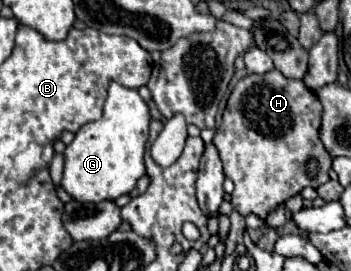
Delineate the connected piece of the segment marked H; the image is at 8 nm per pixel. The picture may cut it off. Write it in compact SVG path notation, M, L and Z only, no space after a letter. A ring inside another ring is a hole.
M270 70L266 74L250 74L242 78L236 88L232 90L222 124L216 130L214 136L214 146L218 148L218 154L224 164L224 174L234 182L234 192L232 192L232 206L242 214L258 214L260 218L266 218L276 204L286 202L290 196L298 194L302 188L312 186L318 188L320 184L328 182L328 170L332 166L332 156L324 148L320 140L320 124L322 124L322 104L316 100L316 94L306 88L304 82L300 80L288 80L284 78L278 70ZM316 160L316 176L308 176L308 162Z

